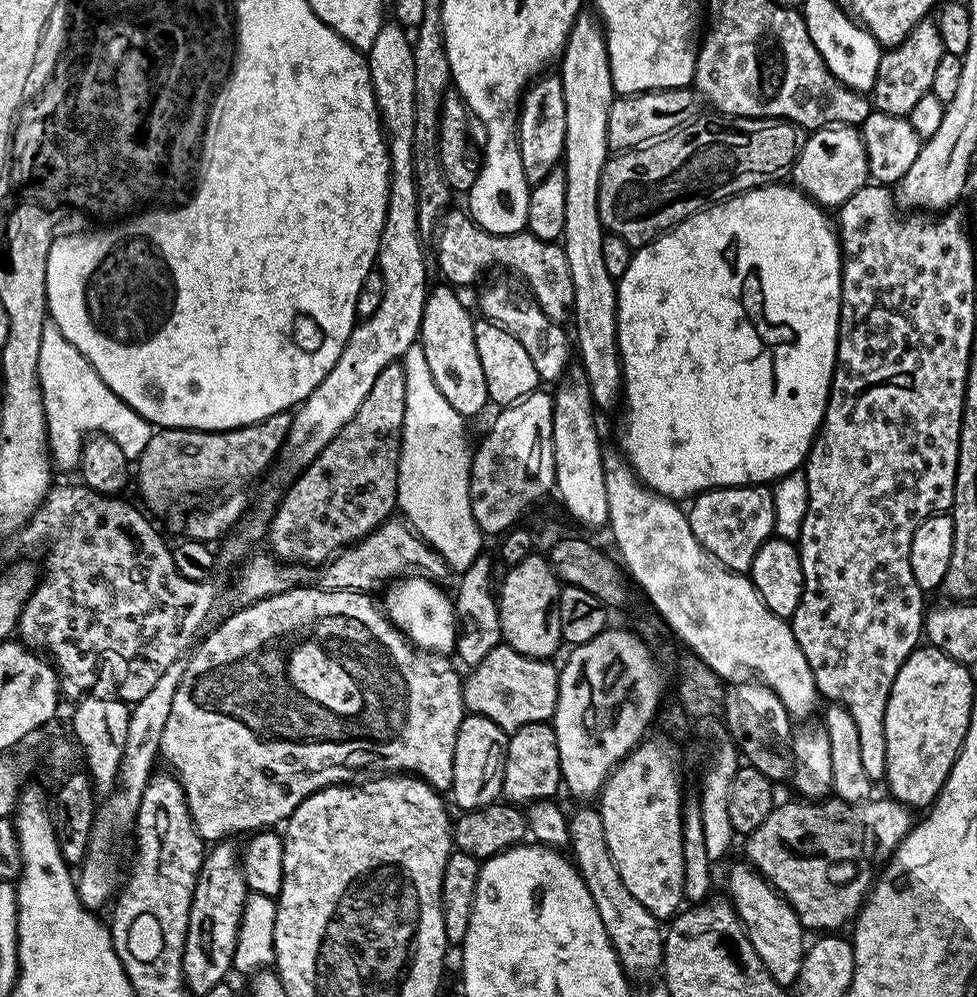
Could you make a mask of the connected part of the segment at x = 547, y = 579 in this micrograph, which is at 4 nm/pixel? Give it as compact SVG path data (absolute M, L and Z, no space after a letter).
M533 554L518 566L509 568L498 588L500 605L500 634L503 643L510 645L518 654L533 656L536 660L555 657L560 638L560 590L561 583L554 574L547 555Z

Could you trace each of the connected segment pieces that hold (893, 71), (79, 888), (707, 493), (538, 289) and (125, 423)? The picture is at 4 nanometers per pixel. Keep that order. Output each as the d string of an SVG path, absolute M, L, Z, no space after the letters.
M932 18L920 20L918 26L914 26L911 34L898 46L881 51L878 78L874 78L870 93L875 111L907 118L910 110L914 110L914 105L931 92L938 62L942 62L945 54L940 29L937 21Z
M185 659L171 663L158 678L157 685L146 697L133 705L129 711L126 746L123 748L123 758L119 768L119 778L116 787L107 795L107 800L97 807L95 822L92 824L91 840L84 863L81 864L76 881L76 892L79 900L88 911L99 911L107 901L115 895L118 888L118 850L116 848L120 834L126 828L131 829L136 821L138 806L141 805L142 794L149 778L154 774L155 762L159 759L162 733L173 706L174 694L181 685L185 674Z
M733 486L731 488L709 488L697 495L691 501L692 508L687 509L690 530L694 530L694 538L702 542L702 546L718 562L722 562L731 572L748 574L752 571L754 554L758 554L760 547L768 540L773 539L776 527L774 526L774 502L771 491L764 486Z
M449 207L440 217L435 229L436 260L440 263L440 272L448 279L445 281L449 285L472 284L487 268L497 264L500 268L517 272L528 283L527 291L540 303L540 308L550 319L557 322L571 321L574 282L570 282L570 266L559 243L533 236L527 230L509 236L495 236L479 228L463 207L456 207Z
M51 322L42 330L38 374L48 423L48 451L57 469L75 469L80 463L85 440L93 434L109 436L118 442L128 461L139 461L142 450L146 450L146 442L150 442L152 437L153 425L139 416L122 398L118 398L118 394L114 394L106 382L102 382L91 362Z

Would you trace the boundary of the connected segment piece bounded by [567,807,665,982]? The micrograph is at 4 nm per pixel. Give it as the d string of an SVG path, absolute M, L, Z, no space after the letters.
M595 807L580 808L567 819L571 859L580 872L582 882L586 882L586 890L590 890L590 898L594 898L598 918L602 918L602 926L620 959L620 967L629 981L651 981L651 976L661 971L664 962L665 933L661 921L650 914L650 910L646 910L630 890L626 890L626 882L622 882L622 874L618 874L618 866L614 866L610 846L606 846L606 830L602 830L599 811Z

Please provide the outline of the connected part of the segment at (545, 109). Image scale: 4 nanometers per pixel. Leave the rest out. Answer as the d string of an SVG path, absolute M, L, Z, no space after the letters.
M545 75L525 91L518 113L518 139L522 154L522 170L529 185L542 182L546 174L557 171L564 158L566 142L566 98L562 94L559 75Z

